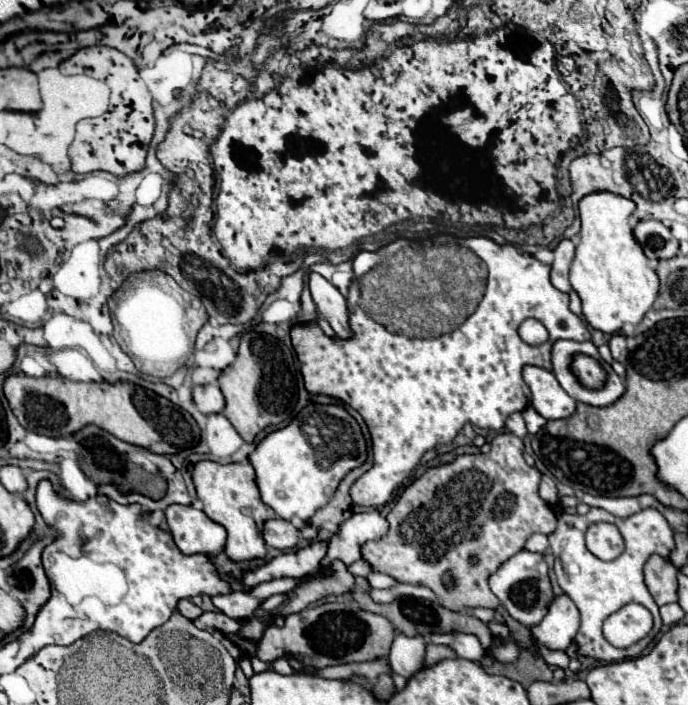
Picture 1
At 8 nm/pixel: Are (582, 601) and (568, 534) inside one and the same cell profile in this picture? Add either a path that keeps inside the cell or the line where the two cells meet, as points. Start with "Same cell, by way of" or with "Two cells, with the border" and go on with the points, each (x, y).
Same cell, by way of (584, 570)

